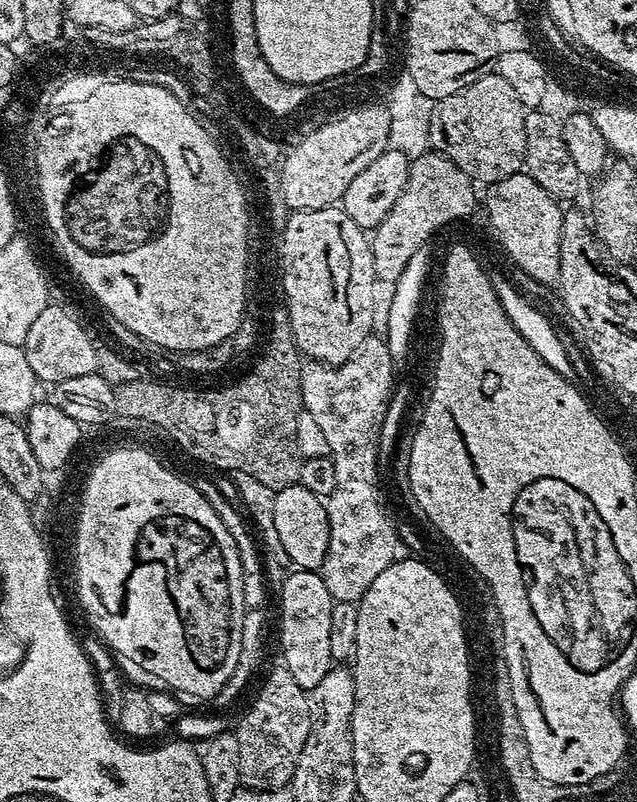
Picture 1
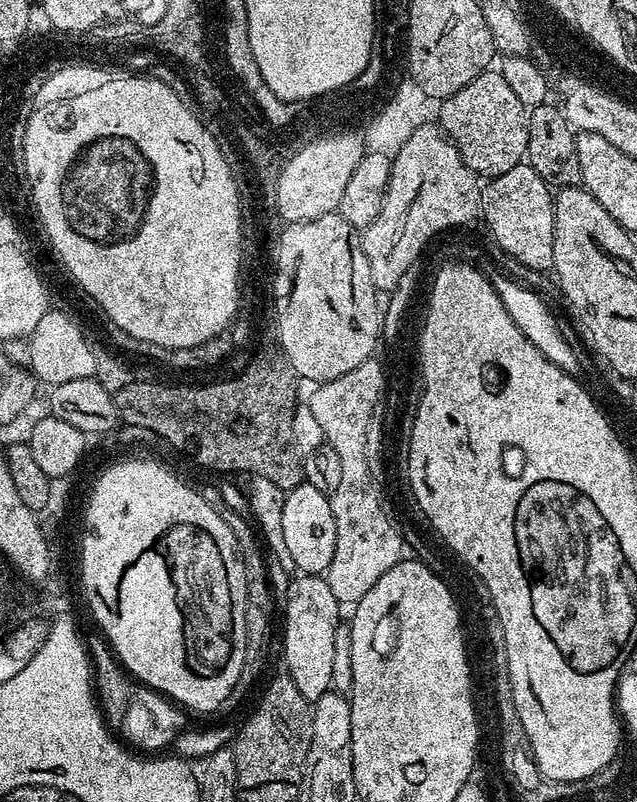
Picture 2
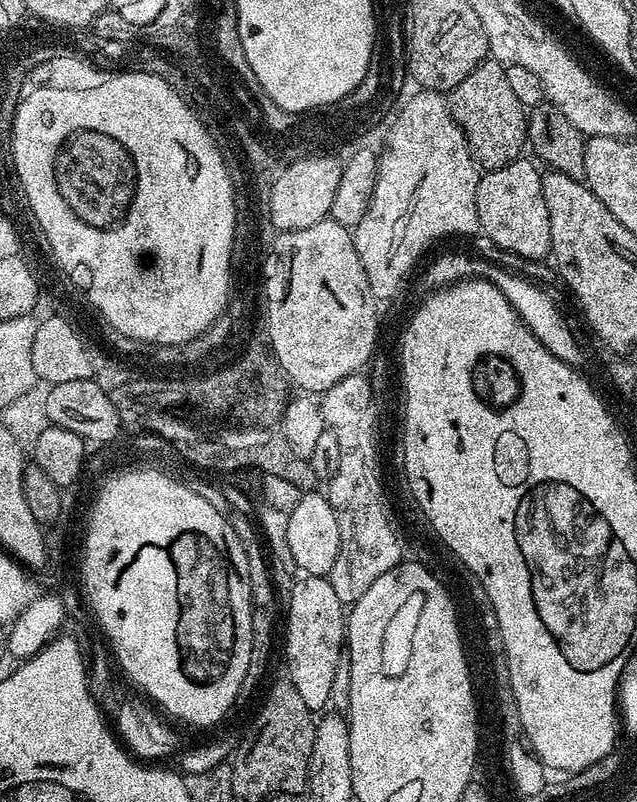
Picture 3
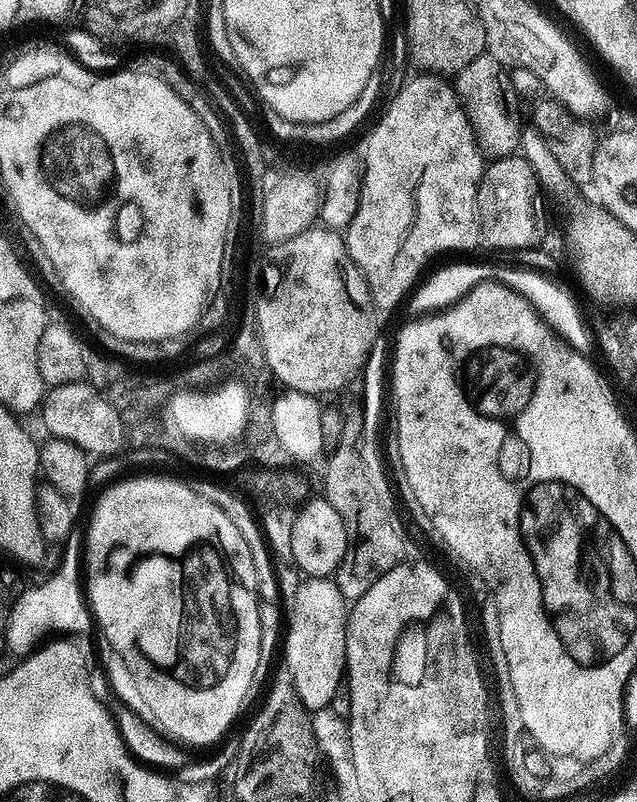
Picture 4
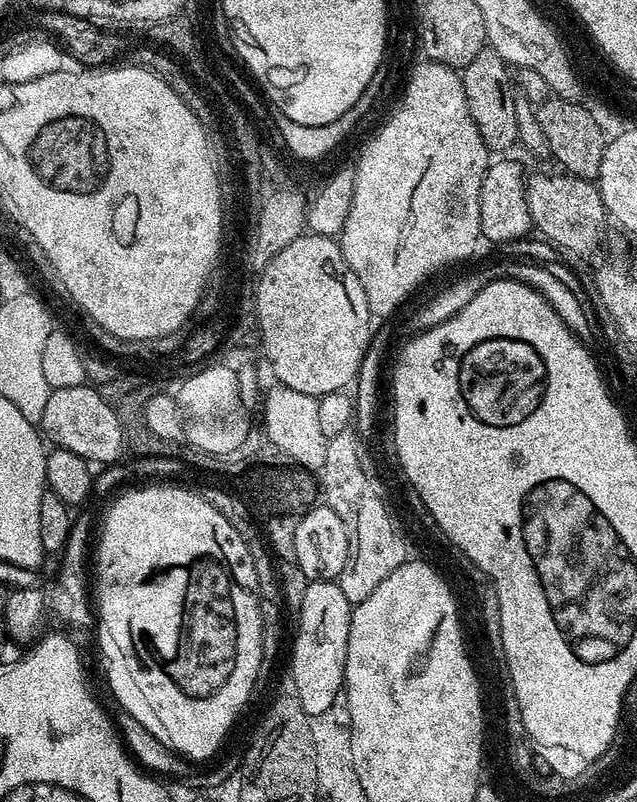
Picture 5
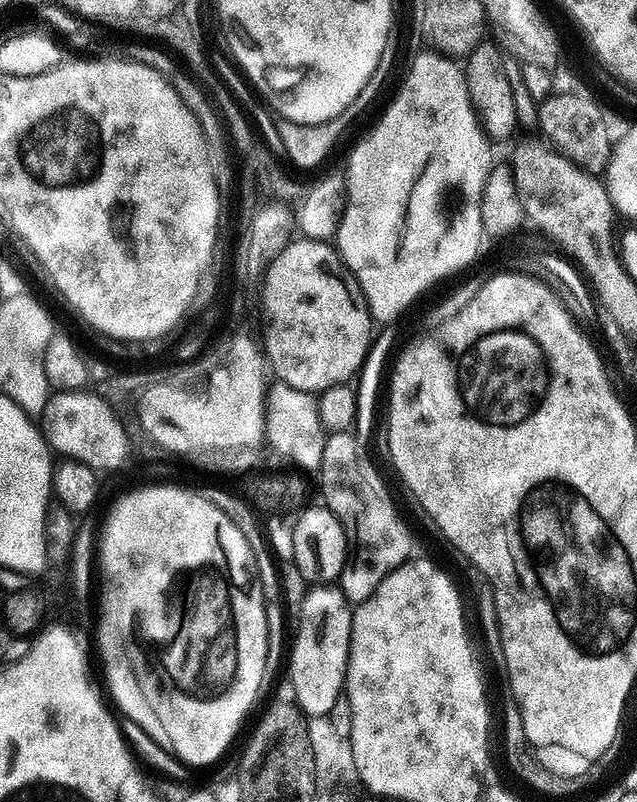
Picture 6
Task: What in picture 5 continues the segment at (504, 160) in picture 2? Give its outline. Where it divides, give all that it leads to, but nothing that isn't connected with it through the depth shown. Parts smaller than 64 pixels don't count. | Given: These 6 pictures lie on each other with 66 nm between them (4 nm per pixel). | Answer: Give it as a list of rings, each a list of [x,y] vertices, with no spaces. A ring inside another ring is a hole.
[[[491,50],[479,52],[462,70],[460,84],[464,88],[470,118],[474,118],[478,134],[482,134],[482,142],[493,153],[507,153],[504,151],[518,140],[518,114],[514,114],[516,92],[509,65]]]

